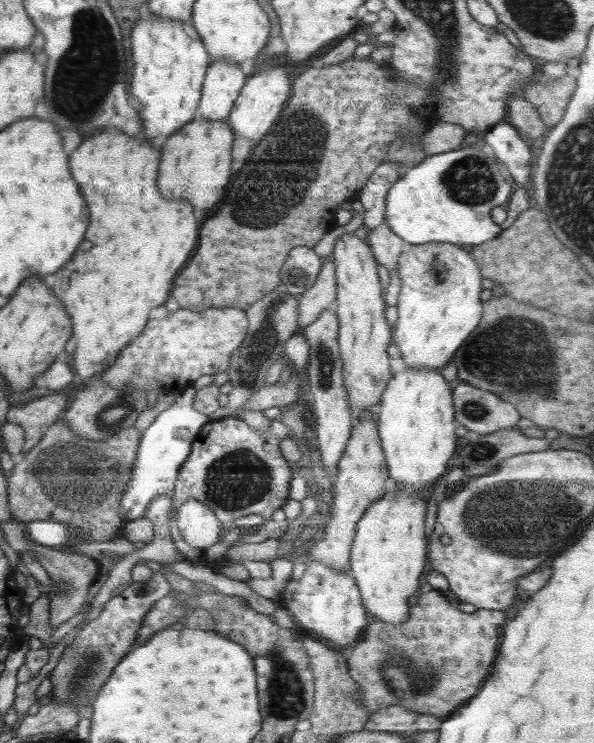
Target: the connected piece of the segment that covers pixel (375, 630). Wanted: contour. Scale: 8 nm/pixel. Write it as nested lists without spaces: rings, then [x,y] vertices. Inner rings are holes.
[[[434,588],[420,595],[418,603],[410,607],[408,620],[402,624],[384,624],[374,620],[365,626],[363,636],[347,659],[348,675],[358,683],[361,690],[360,703],[366,705],[370,712],[392,704],[417,714],[432,714],[440,720],[447,718],[471,699],[480,690],[482,680],[488,678],[500,640],[498,628],[507,621],[506,613],[500,610],[478,609],[470,614],[464,613],[458,606],[452,605],[440,590]]]

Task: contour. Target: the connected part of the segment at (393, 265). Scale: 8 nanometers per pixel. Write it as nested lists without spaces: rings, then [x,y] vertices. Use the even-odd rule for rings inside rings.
[[[385,218],[377,228],[369,231],[367,242],[372,248],[375,260],[384,265],[388,272],[397,268],[398,257],[407,247],[406,242],[392,232]]]

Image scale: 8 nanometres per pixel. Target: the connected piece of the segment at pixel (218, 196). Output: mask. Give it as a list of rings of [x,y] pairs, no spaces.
[[[194,118],[192,122],[178,128],[160,150],[162,158],[158,167],[158,188],[162,190],[162,196],[168,200],[186,200],[194,212],[212,212],[222,200],[230,178],[235,137],[224,119]]]

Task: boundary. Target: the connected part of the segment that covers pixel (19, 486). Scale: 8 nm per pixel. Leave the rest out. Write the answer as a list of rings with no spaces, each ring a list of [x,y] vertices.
[[[60,418],[60,420],[52,423],[52,426],[46,429],[45,436],[42,437],[41,440],[29,452],[26,452],[26,454],[23,455],[22,461],[15,464],[10,472],[10,475],[7,477],[7,498],[10,515],[16,522],[24,522],[26,524],[30,521],[50,519],[73,525],[75,528],[81,528],[80,532],[83,532],[81,536],[89,536],[74,537],[74,539],[82,539],[84,542],[104,542],[119,537],[125,537],[126,534],[124,533],[124,526],[126,526],[126,524],[120,524],[119,501],[121,500],[122,494],[125,494],[124,489],[126,489],[126,485],[129,484],[131,467],[134,463],[134,457],[141,434],[142,433],[138,433],[137,430],[134,430],[134,427],[132,427],[126,428],[126,430],[120,430],[118,433],[114,433],[112,437],[109,437],[104,441],[90,441],[85,440],[85,438],[76,437],[70,431],[70,426],[64,422],[64,419]]]

